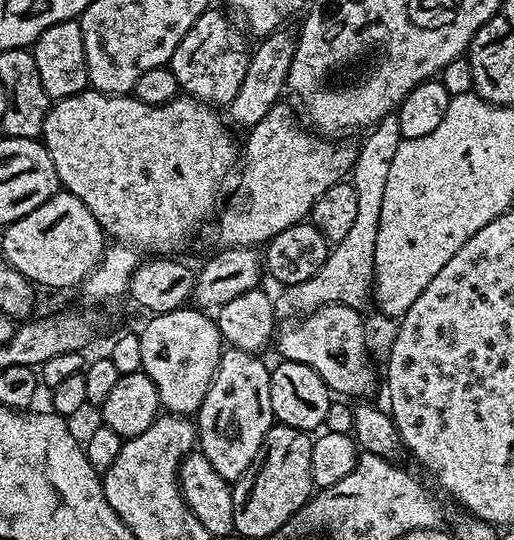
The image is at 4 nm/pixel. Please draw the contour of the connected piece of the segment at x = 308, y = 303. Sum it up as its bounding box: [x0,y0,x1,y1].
[272,114,403,321]

